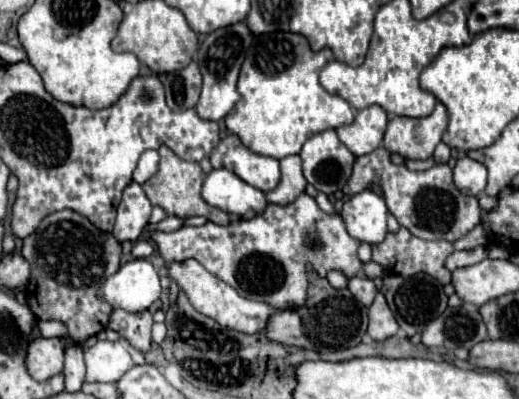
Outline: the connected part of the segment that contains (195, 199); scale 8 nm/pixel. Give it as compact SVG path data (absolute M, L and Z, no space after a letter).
M163 145L163 149L159 149L161 161L159 161L159 173L155 173L147 183L143 183L143 191L147 193L151 205L159 205L163 207L169 215L177 215L181 219L185 217L193 217L193 215L203 215L209 221L215 221L219 225L227 225L227 221L231 221L231 215L205 203L201 197L201 187L203 187L203 179L205 173L201 169L199 163L195 161L185 161L181 157L177 157L175 153L171 153L171 149L167 149Z

